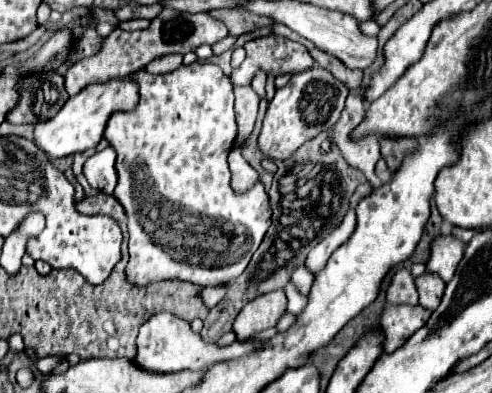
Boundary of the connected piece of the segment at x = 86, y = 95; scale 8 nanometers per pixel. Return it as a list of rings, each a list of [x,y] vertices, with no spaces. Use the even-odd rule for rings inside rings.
[[[134,75],[114,77],[104,83],[86,85],[78,95],[74,95],[66,101],[66,105],[60,109],[60,113],[54,119],[36,125],[36,131],[34,131],[36,143],[42,149],[46,149],[48,157],[52,157],[52,159],[66,157],[66,155],[86,151],[86,149],[94,149],[98,145],[98,141],[102,139],[108,119],[114,113],[132,111],[138,105],[138,99],[140,99],[140,95],[138,95],[138,85],[134,81]]]

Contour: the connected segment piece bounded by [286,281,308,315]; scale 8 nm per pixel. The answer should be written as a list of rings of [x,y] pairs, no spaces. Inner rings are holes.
[[[292,281],[286,285],[286,297],[288,297],[288,307],[286,307],[286,311],[292,313],[292,315],[300,313],[300,311],[304,309],[306,301],[308,301],[304,295],[298,293],[298,289],[296,289],[296,285],[294,285]]]

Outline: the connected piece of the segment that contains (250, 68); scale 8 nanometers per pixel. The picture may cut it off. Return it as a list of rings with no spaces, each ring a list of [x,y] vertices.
[[[274,35],[248,41],[246,53],[243,63],[230,76],[231,82],[240,87],[250,85],[258,71],[278,77],[286,73],[306,71],[314,65],[314,59],[302,43]]]

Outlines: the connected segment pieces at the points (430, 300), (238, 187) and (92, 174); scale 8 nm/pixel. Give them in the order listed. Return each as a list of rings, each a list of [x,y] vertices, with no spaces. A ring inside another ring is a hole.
[[[424,273],[422,277],[418,277],[416,289],[418,289],[418,295],[420,295],[420,305],[428,311],[434,311],[440,305],[444,287],[446,287],[446,283],[442,283],[442,279],[438,275]]]
[[[238,147],[232,149],[232,153],[228,157],[228,163],[230,163],[230,171],[232,171],[232,187],[234,187],[234,191],[242,193],[242,191],[246,191],[248,187],[252,187],[258,181],[256,169],[242,157]]]
[[[106,147],[100,153],[94,153],[86,163],[84,163],[84,177],[90,183],[90,187],[110,195],[116,187],[116,151],[112,147]]]

